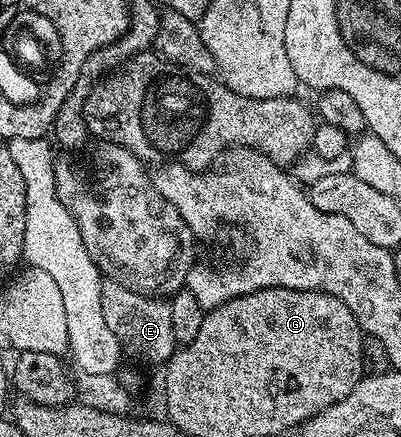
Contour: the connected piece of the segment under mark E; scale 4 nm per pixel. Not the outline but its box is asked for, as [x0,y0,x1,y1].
[101,280,177,364]

